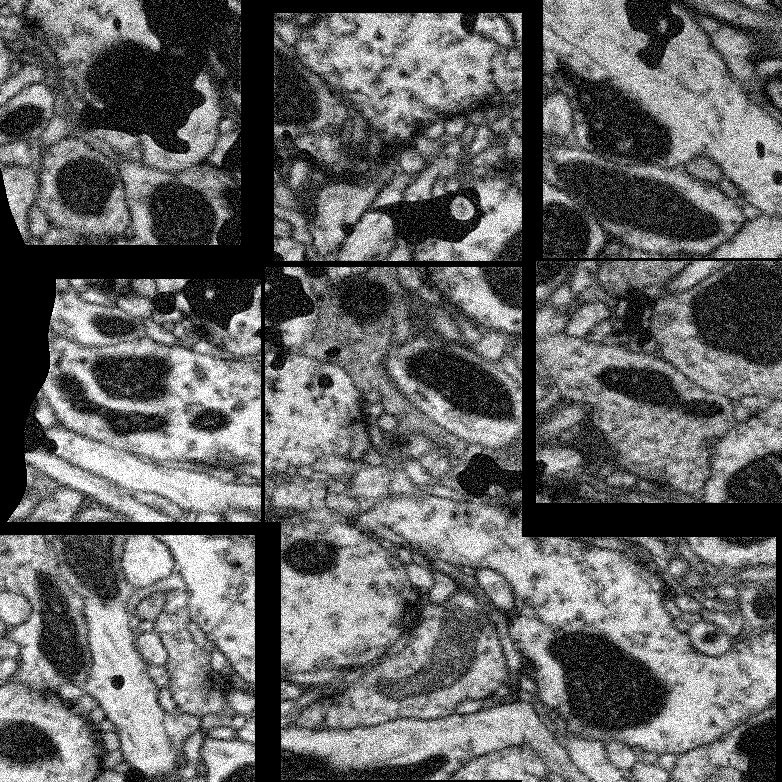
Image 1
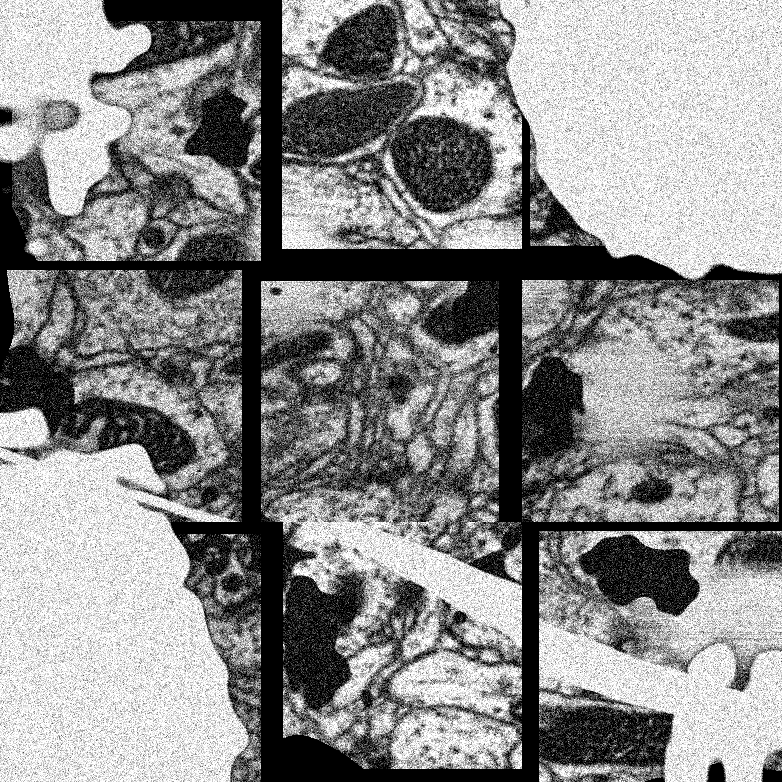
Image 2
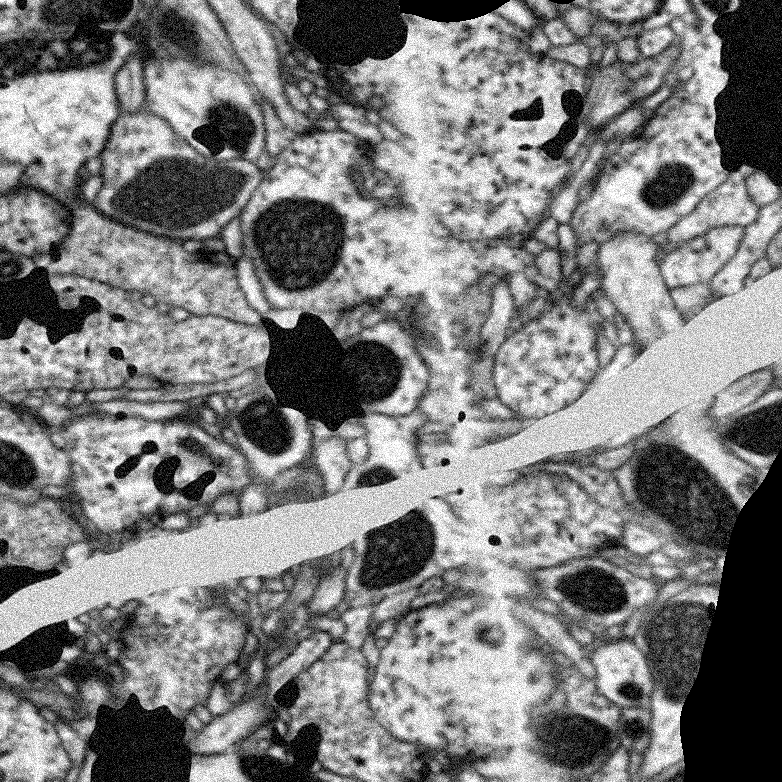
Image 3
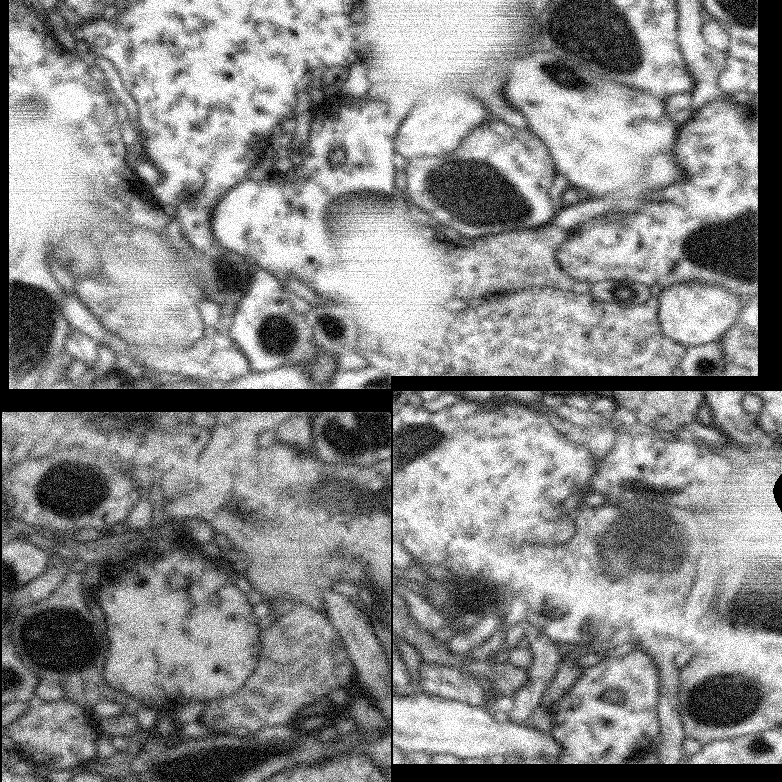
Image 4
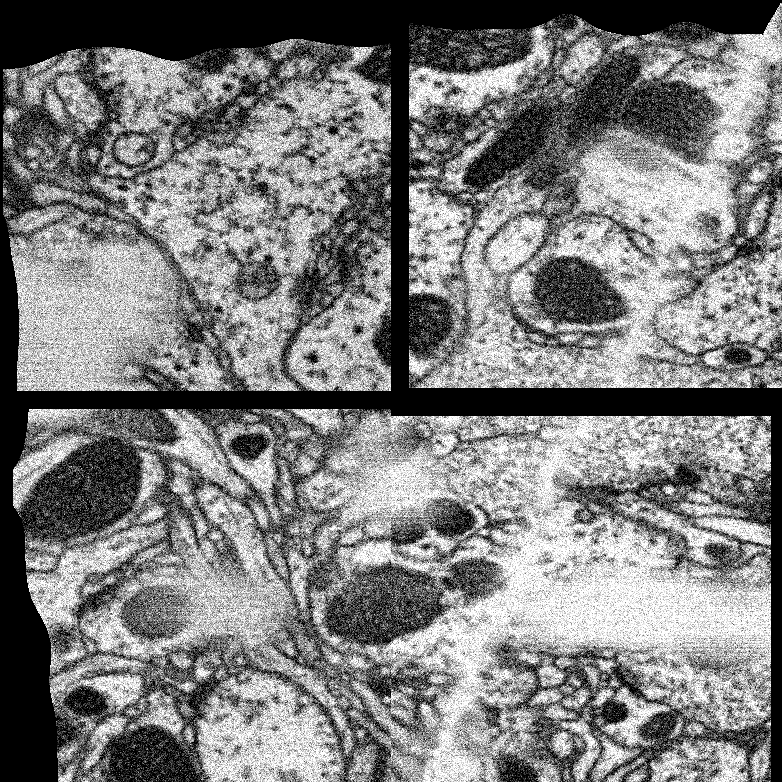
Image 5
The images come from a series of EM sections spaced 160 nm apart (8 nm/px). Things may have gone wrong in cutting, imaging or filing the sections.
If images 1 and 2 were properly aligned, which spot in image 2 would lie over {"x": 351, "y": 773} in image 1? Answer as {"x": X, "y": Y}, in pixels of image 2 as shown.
{"x": 606, "y": 748}

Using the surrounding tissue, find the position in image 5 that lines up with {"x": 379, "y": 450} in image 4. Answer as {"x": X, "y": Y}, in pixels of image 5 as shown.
{"x": 447, "y": 552}

